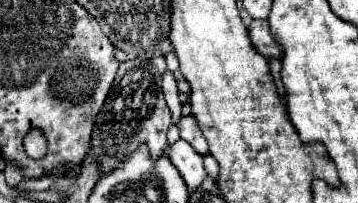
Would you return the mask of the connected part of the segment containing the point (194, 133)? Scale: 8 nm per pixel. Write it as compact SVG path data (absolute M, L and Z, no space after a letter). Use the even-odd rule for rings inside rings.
M188 115L188 117L182 117L182 121L180 121L180 125L178 125L178 129L180 129L180 139L186 139L196 151L200 151L202 153L202 157L204 155L208 155L208 145L206 145L206 139L200 135L202 131L200 131L200 127L198 127L198 123L194 123L196 119L192 117L192 115Z

